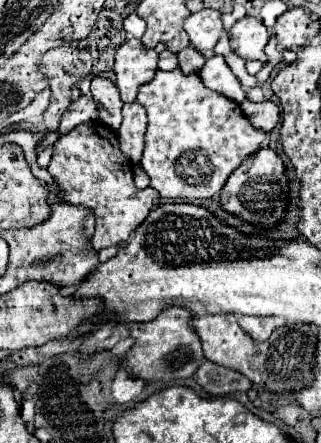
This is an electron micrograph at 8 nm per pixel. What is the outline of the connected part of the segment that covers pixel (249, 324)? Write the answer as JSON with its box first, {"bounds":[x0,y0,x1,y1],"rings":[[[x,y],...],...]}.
{"bounds":[238,315,276,341],"rings":[[[240,315],[238,325],[248,333],[254,341],[266,341],[272,331],[276,329],[276,319],[274,317],[252,317],[252,315]]]}

